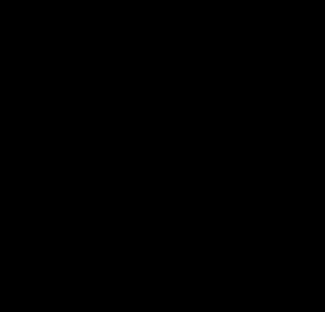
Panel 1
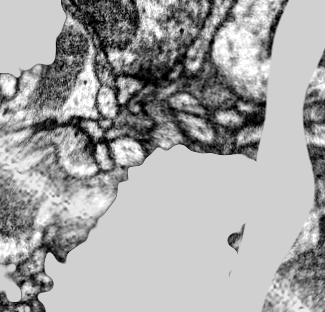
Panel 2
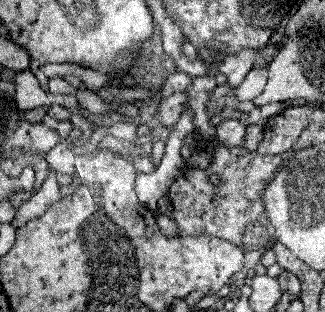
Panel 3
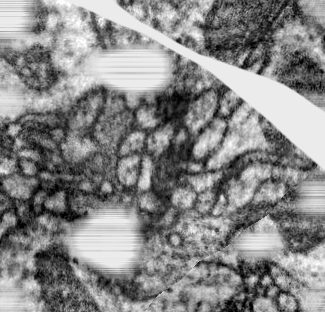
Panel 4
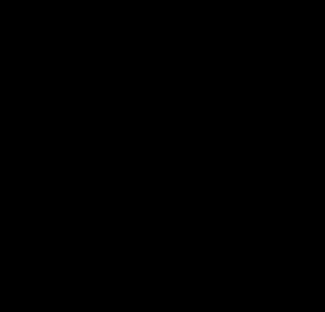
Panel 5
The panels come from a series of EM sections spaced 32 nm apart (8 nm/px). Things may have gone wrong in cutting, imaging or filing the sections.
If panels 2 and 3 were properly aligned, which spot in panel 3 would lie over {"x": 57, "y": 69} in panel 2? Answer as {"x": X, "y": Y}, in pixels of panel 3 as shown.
{"x": 322, "y": 50}

